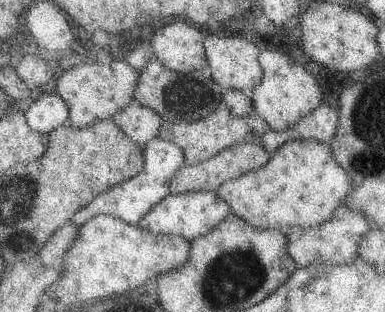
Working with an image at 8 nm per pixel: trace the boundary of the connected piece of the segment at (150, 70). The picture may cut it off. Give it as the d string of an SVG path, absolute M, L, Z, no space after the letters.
M155 57L151 65L142 72L136 100L159 112L165 123L195 123L204 120L225 106L226 91L213 76L209 80L205 71L196 71L192 74L193 76L183 76L183 73L167 68Z

